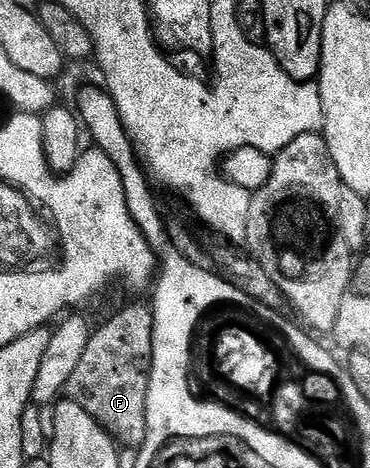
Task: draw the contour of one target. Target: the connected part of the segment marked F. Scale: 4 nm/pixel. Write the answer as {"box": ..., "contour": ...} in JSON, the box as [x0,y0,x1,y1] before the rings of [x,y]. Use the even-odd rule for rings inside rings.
{"box":[66,304,153,450],"contour":[[[150,304],[127,305],[115,313],[103,326],[91,334],[89,343],[82,346],[79,362],[74,362],[71,377],[67,380],[66,396],[75,401],[98,423],[124,450],[142,450],[147,434],[147,396],[153,355],[153,315]]]}

